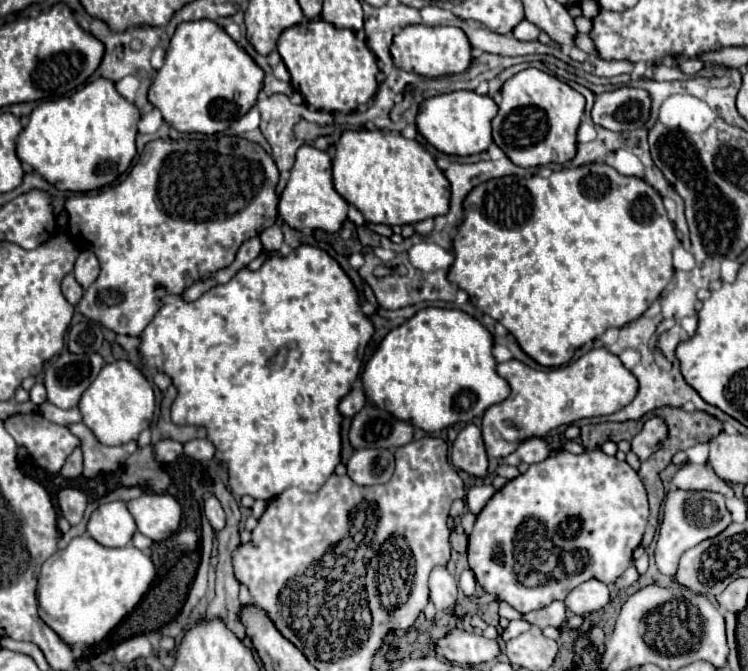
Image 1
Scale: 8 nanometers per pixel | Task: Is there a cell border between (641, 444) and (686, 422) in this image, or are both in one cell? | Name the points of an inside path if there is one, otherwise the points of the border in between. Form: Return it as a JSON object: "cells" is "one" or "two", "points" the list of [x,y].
{"cells":"two","points":[[648,418],[656,416],[668,427],[666,439],[660,443],[660,448],[658,451],[653,452],[652,456]]}

